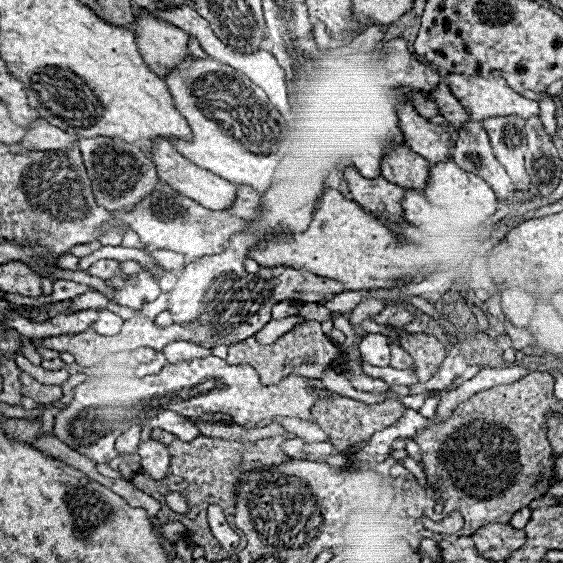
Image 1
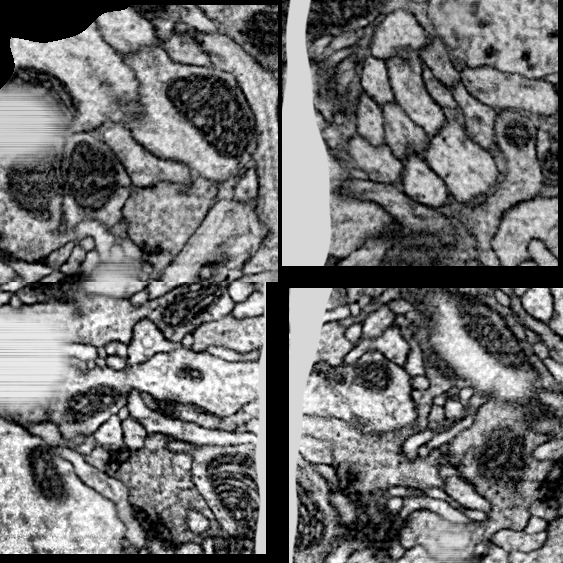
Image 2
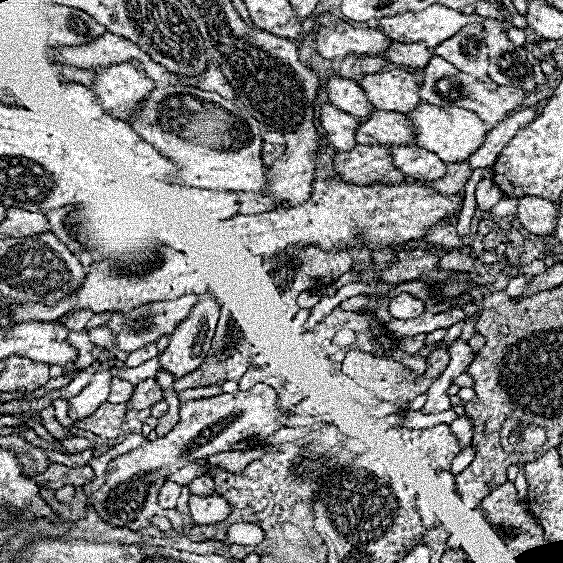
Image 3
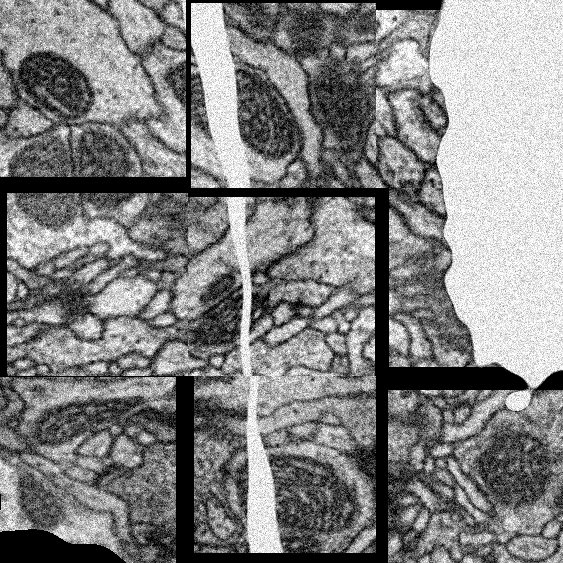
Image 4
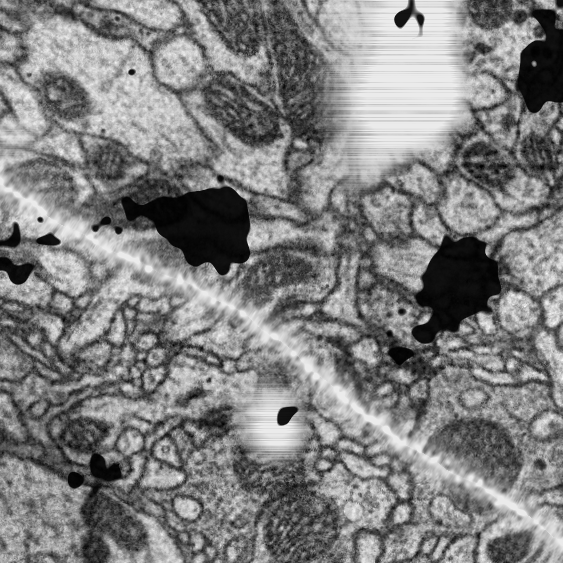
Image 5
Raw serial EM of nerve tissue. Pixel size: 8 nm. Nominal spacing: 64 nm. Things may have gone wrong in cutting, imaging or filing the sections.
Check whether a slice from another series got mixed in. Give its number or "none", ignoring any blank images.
none

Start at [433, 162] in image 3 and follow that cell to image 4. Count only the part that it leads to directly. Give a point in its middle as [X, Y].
[437, 196]

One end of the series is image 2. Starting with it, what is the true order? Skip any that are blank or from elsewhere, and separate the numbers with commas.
2, 4, 1, 3, 5

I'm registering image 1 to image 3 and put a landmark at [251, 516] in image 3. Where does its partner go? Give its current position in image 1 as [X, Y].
[190, 488]

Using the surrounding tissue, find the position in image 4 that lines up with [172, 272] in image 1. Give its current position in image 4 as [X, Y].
[169, 278]

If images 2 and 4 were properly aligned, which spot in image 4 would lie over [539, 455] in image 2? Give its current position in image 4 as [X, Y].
[552, 459]

